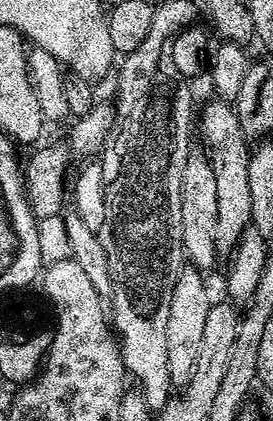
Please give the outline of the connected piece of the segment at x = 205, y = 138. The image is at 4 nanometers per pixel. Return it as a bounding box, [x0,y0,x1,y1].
[199,100,251,255]

